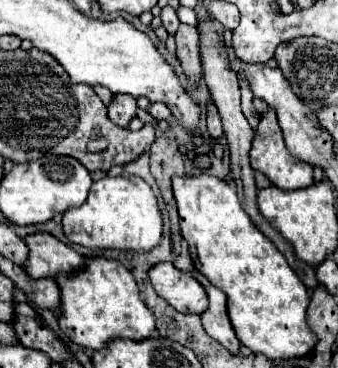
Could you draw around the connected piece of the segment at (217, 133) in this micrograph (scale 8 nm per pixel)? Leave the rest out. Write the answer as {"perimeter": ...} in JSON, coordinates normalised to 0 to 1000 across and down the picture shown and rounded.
{"perimeter":[[[618,280],[618,291],[612,291],[612,345],[618,345],[618,361],[630,378],[654,378],[666,367],[660,340],[654,340],[654,318],[648,318],[630,280]]]}

